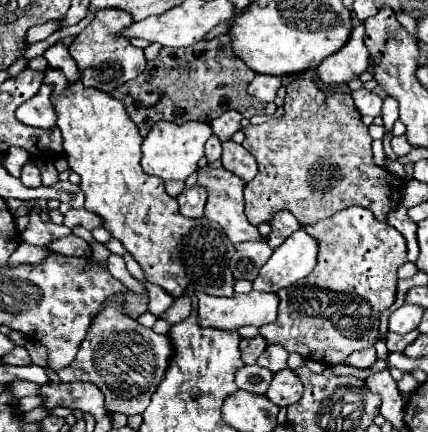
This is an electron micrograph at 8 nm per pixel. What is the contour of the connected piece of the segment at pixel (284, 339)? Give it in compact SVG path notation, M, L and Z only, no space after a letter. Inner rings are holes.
M361 206L345 208L329 220L303 228L319 240L317 268L309 278L279 292L279 316L273 324L259 328L259 334L267 344L281 344L287 352L297 352L303 358L323 364L345 364L351 352L365 350L377 340L379 316L395 302L397 270L407 262L405 238L393 226L375 220ZM303 286L345 292L359 298L359 302L331 302L331 312L325 312L321 302L307 302L307 296L301 294Z

